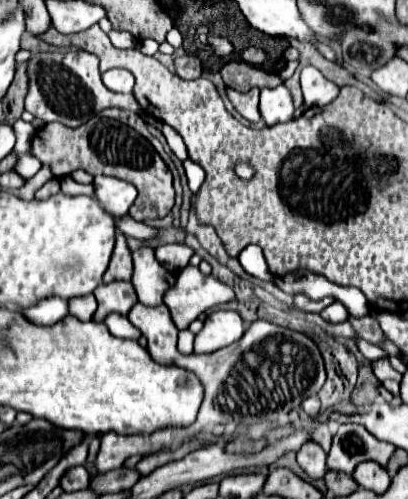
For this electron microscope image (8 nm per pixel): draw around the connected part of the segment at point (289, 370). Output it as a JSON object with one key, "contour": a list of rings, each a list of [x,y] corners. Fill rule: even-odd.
{"contour":[[[141,247],[133,251],[133,265],[135,265],[135,273],[131,279],[133,285],[127,281],[115,281],[109,285],[101,283],[93,291],[99,303],[93,319],[103,323],[103,319],[109,313],[119,313],[119,315],[129,313],[127,319],[147,337],[147,349],[151,357],[159,363],[193,371],[203,383],[205,395],[203,395],[201,411],[195,423],[191,423],[189,427],[163,427],[161,431],[155,429],[151,435],[119,435],[115,431],[107,431],[107,435],[103,435],[101,439],[101,449],[97,455],[97,467],[101,473],[119,469],[123,461],[131,455],[147,455],[163,447],[177,449],[183,441],[197,435],[197,431],[203,431],[203,427],[207,425],[227,425],[231,421],[247,427],[259,423],[273,423],[279,417],[289,415],[291,409],[297,409],[307,397],[319,393],[319,389],[323,387],[325,367],[317,345],[307,335],[273,325],[269,321],[251,323],[239,341],[235,341],[229,347],[223,347],[221,351],[190,355],[180,353],[177,349],[179,330],[171,321],[171,313],[167,311],[167,307],[161,305],[167,289],[175,283],[173,273],[167,271],[157,261],[155,251],[151,247]],[[145,305],[159,305],[159,307],[145,307]],[[217,385],[219,385],[219,397],[217,397]]]}

